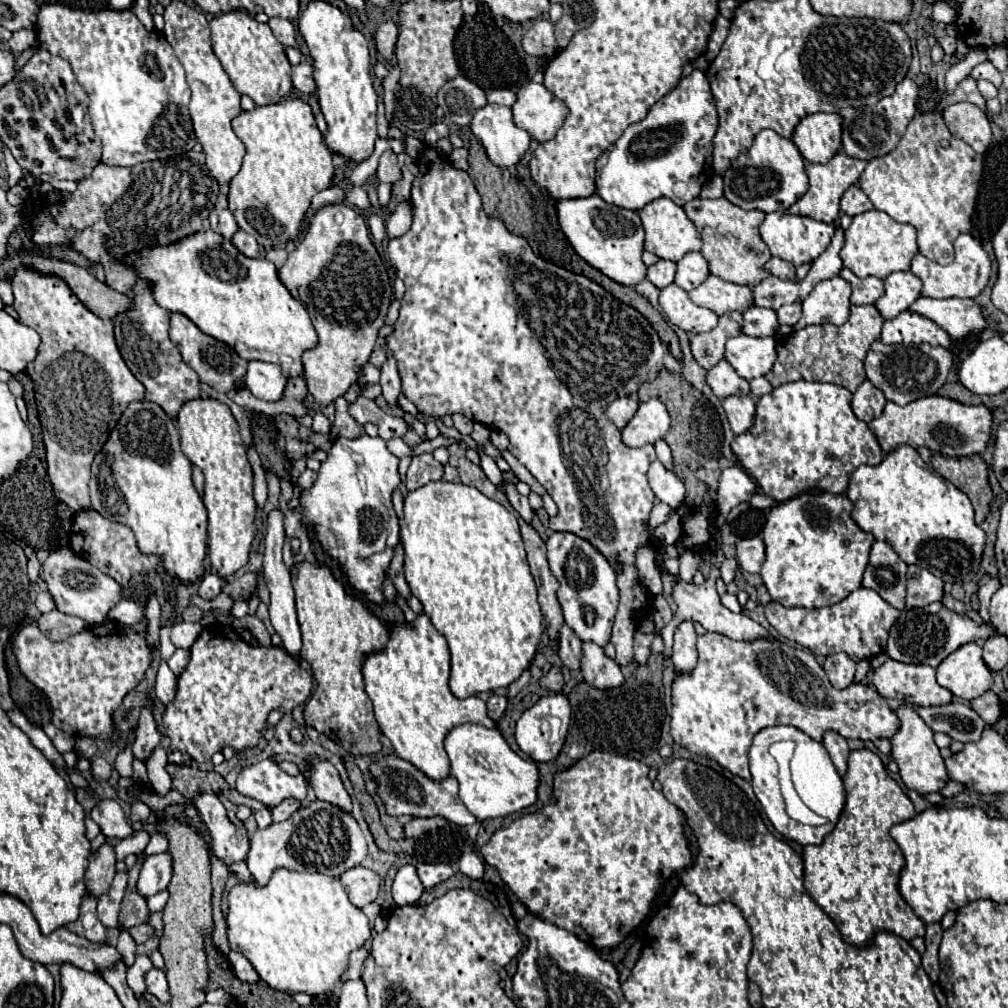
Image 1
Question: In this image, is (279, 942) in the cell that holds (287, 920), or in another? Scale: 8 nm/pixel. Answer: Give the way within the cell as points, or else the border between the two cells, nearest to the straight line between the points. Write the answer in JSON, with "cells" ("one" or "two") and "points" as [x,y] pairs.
{"cells":"one","points":[[276,929]]}

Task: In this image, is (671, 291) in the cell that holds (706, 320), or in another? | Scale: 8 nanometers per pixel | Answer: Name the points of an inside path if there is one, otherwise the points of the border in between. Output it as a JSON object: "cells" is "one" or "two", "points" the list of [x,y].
{"cells":"one","points":[[700,322],[674,314]]}

